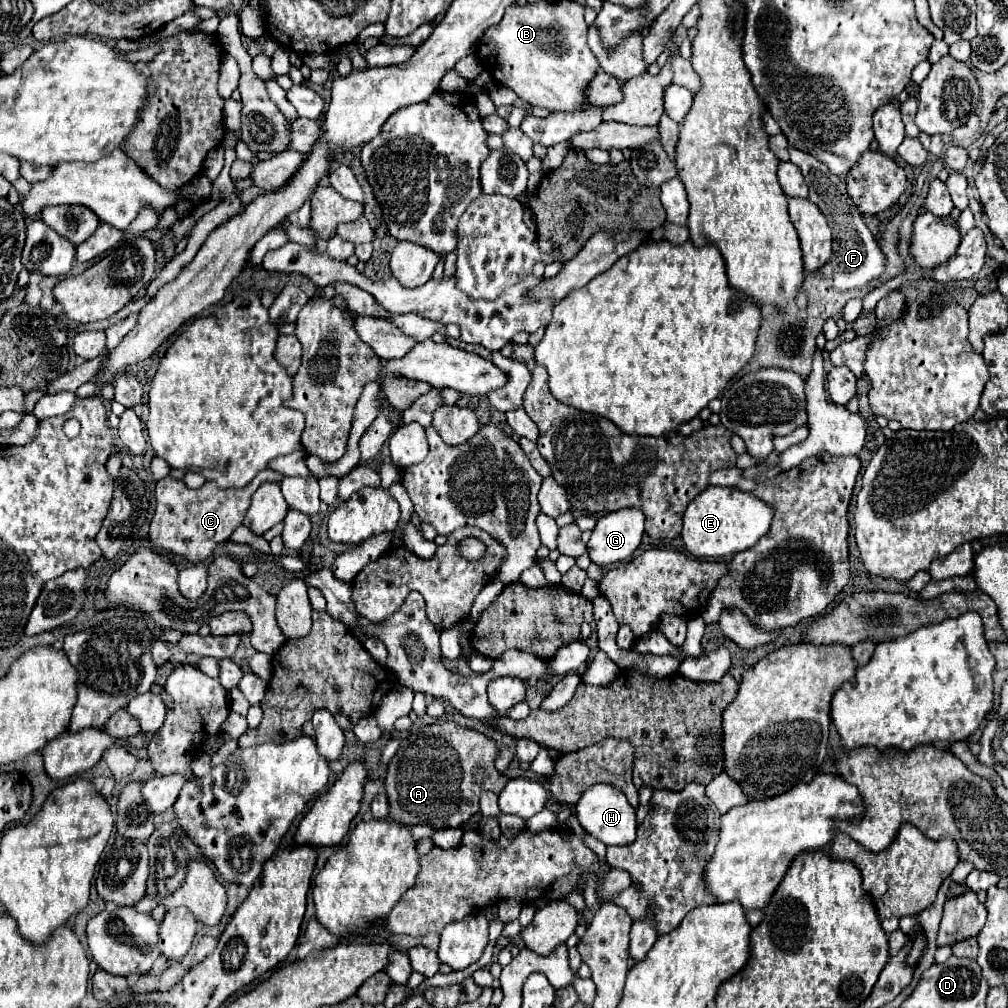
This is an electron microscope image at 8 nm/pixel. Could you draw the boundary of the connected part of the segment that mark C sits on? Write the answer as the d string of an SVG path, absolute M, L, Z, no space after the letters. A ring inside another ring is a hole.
M263 469L257 473L257 477L245 485L245 489L217 489L213 481L205 483L201 489L187 489L183 481L165 477L157 481L155 487L155 515L151 519L151 529L149 529L149 539L157 551L167 551L173 555L179 555L191 563L199 561L209 561L213 549L231 537L231 533L243 523L245 513L251 503L251 495L257 491L257 487L265 481L275 481L281 483L285 479L283 473L277 473L273 469Z

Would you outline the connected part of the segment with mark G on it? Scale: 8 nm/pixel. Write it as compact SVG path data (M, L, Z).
M619 509L603 515L593 529L587 551L593 563L611 565L633 557L645 533L645 515L639 509Z

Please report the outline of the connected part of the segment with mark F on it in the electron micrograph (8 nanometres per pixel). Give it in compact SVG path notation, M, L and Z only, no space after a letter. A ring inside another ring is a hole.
M789 147L789 161L803 171L805 183L809 187L807 199L823 211L823 215L829 221L829 227L833 229L833 255L829 261L833 267L833 289L837 293L847 293L877 283L885 273L885 255L873 233L863 223L857 205L853 203L845 189L845 183L837 175L833 175L819 159L795 147Z

